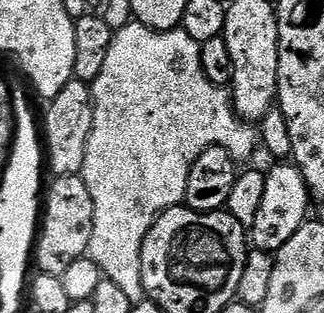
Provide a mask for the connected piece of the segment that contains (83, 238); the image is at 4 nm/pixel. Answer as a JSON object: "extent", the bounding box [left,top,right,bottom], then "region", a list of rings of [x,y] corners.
{"extent":[32,176,94,275],"region":[[[81,176],[54,177],[51,182],[44,193],[44,208],[32,257],[41,272],[60,275],[72,267],[76,259],[87,256],[94,226],[94,204]]]}

